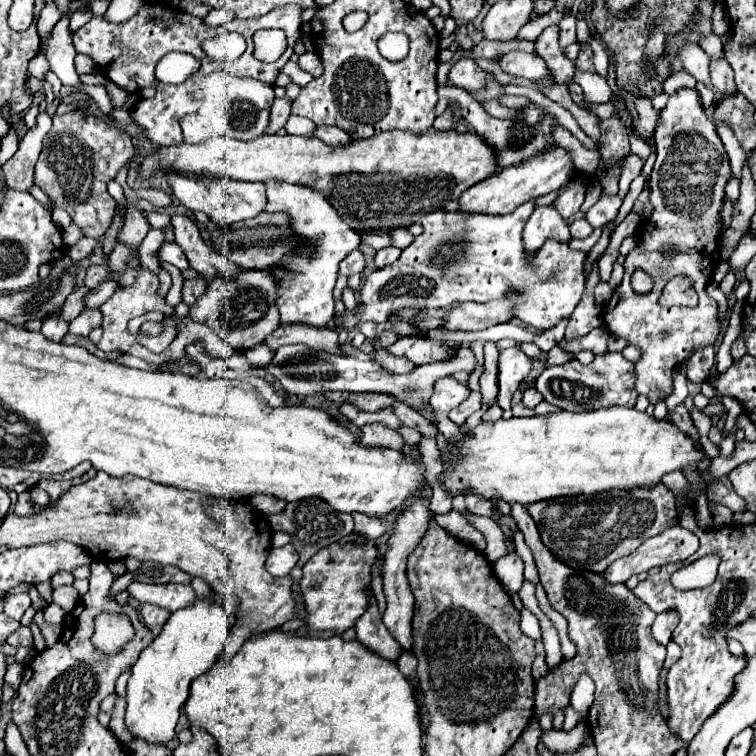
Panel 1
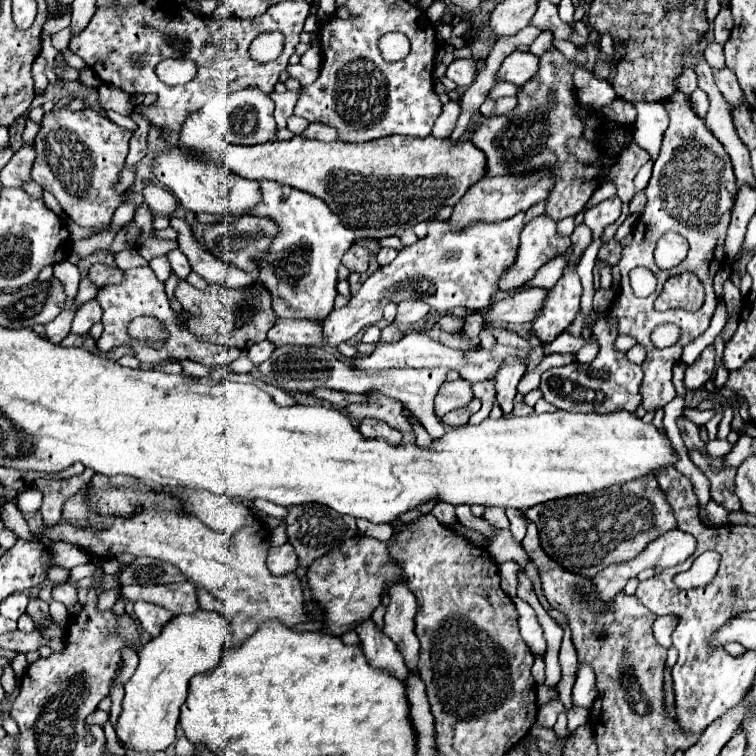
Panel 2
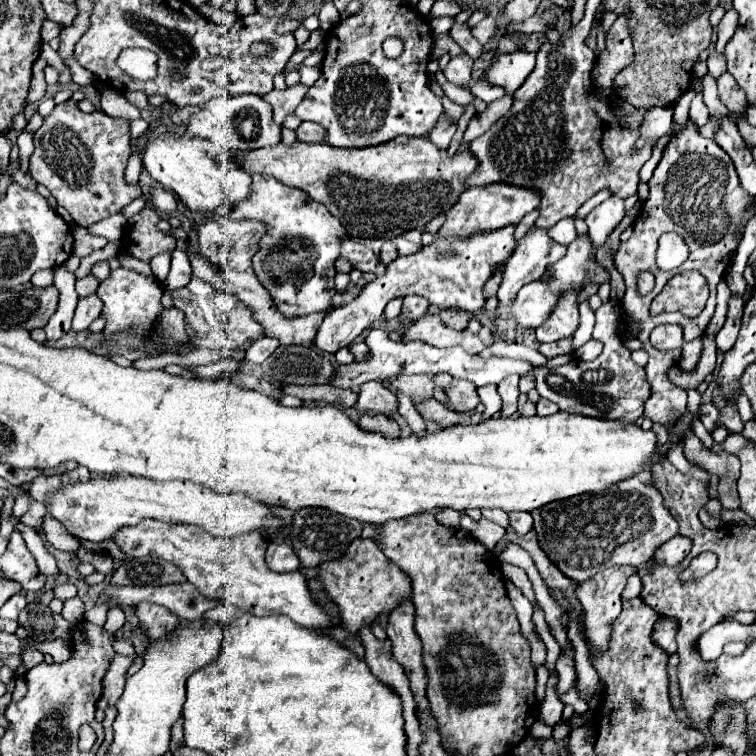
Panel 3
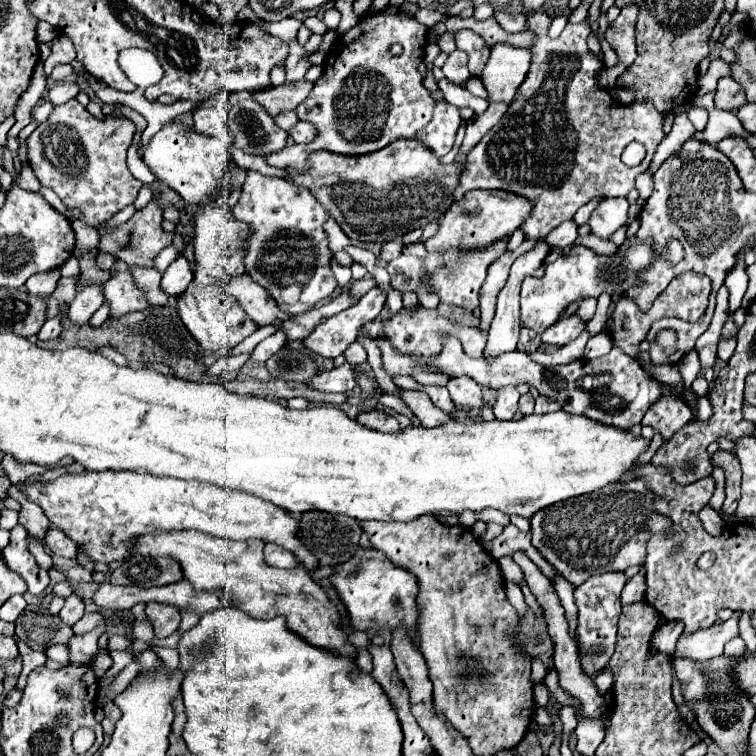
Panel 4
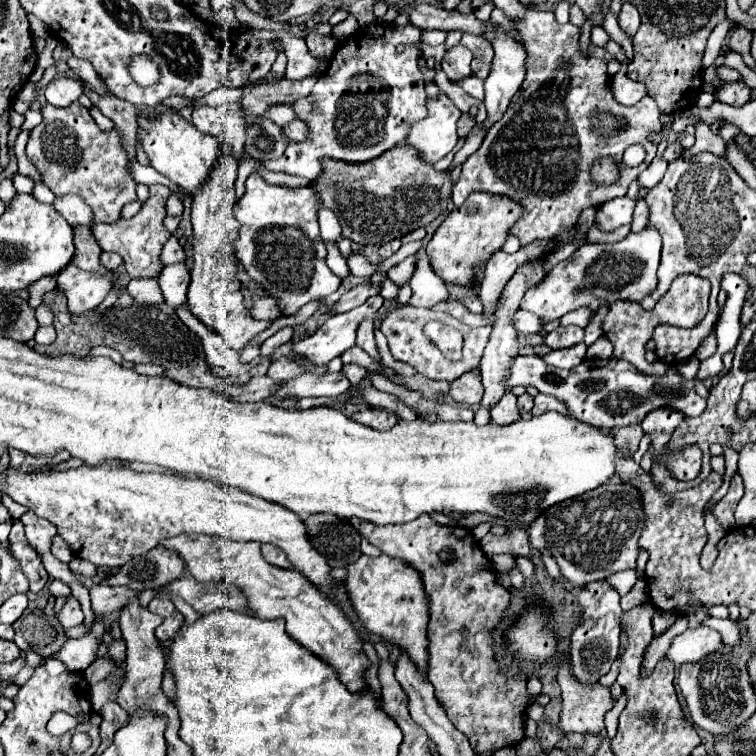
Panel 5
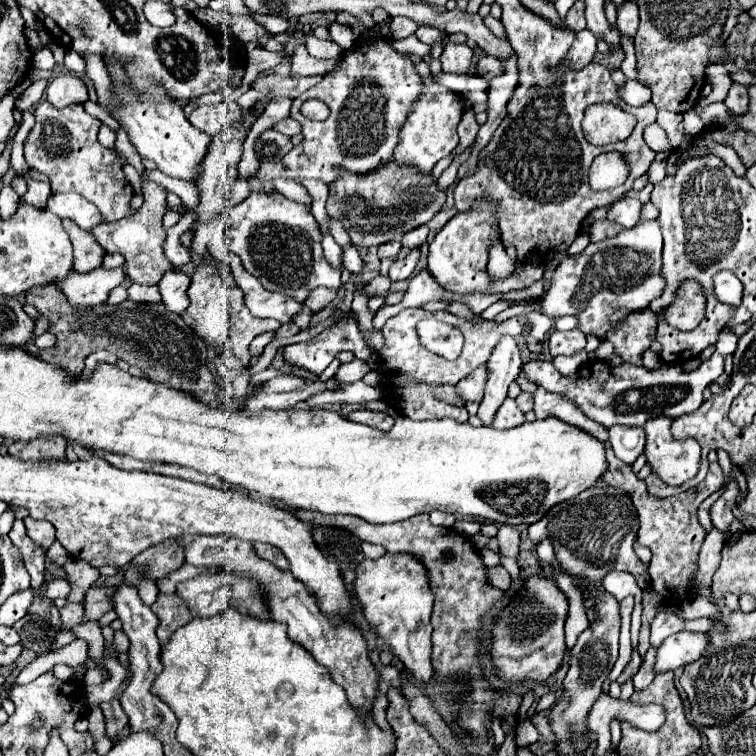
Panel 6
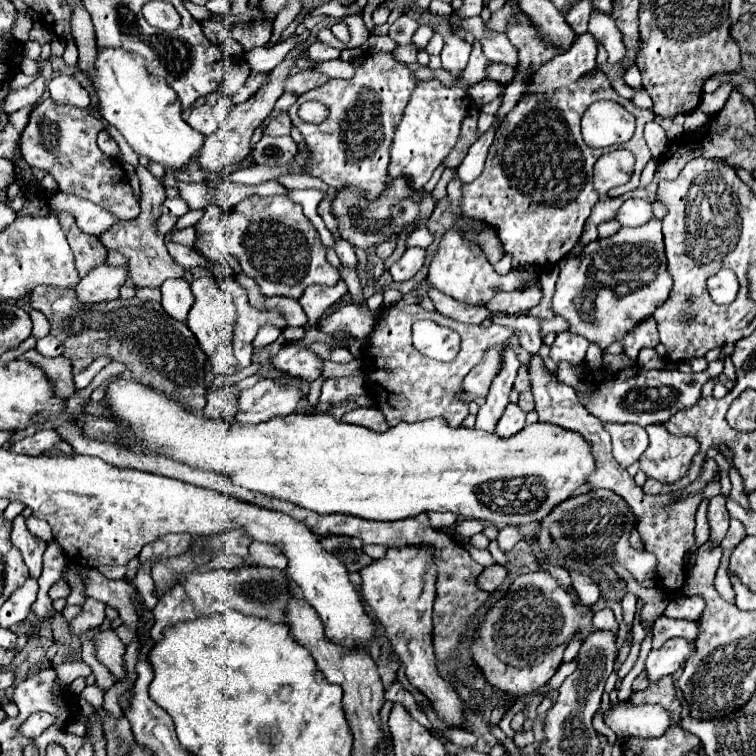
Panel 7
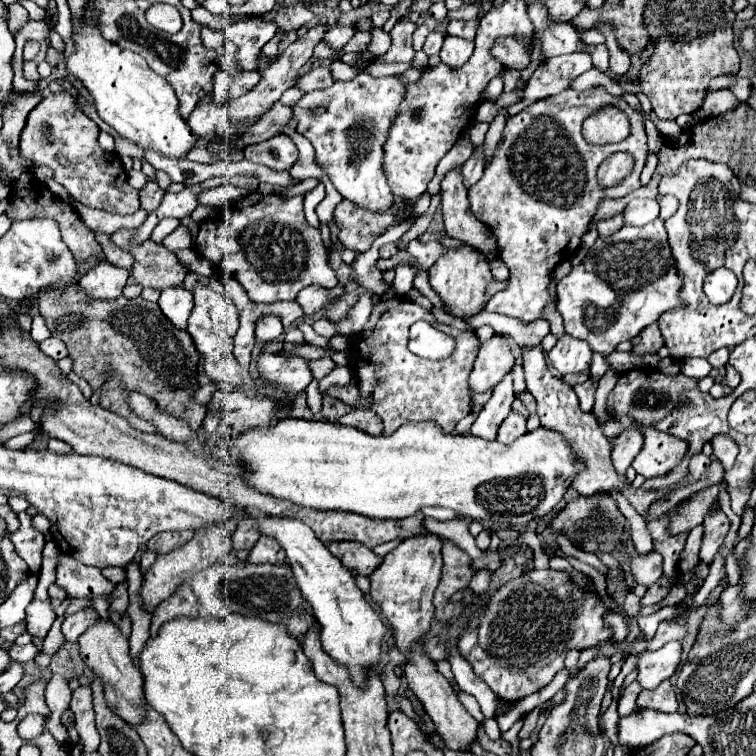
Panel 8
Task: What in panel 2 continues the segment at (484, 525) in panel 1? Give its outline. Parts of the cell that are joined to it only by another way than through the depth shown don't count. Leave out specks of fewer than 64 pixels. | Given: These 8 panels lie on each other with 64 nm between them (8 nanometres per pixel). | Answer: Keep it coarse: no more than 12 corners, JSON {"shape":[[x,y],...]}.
{"shape":[[494,528],[486,546],[500,564],[514,560],[526,564],[528,554],[512,538],[510,530]]}

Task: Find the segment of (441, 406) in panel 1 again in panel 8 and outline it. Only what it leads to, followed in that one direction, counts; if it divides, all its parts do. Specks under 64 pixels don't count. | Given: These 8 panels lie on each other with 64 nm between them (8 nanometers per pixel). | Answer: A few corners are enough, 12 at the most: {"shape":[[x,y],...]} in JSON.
{"shape":[[492,336],[468,376],[472,392],[492,390],[512,368],[504,336]]}

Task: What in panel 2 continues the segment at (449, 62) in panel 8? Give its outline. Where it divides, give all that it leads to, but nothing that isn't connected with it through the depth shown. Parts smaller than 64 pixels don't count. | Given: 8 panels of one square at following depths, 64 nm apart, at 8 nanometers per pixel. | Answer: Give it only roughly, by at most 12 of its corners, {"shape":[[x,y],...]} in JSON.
{"shape":[[454,60],[446,76],[468,88],[476,78],[474,60]]}

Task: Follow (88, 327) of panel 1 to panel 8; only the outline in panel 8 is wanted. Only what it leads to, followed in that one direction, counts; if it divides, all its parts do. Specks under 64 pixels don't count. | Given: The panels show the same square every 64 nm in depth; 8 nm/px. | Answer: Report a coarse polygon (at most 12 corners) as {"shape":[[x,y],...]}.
{"shape":[[100,262],[80,278],[88,298],[114,300],[128,270]]}

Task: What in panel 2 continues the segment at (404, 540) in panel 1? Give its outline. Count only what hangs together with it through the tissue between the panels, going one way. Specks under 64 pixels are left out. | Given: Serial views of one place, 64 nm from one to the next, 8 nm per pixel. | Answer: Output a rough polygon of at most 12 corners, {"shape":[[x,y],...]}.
{"shape":[[402,578],[388,586],[384,632],[410,670],[420,648],[416,600]]}

